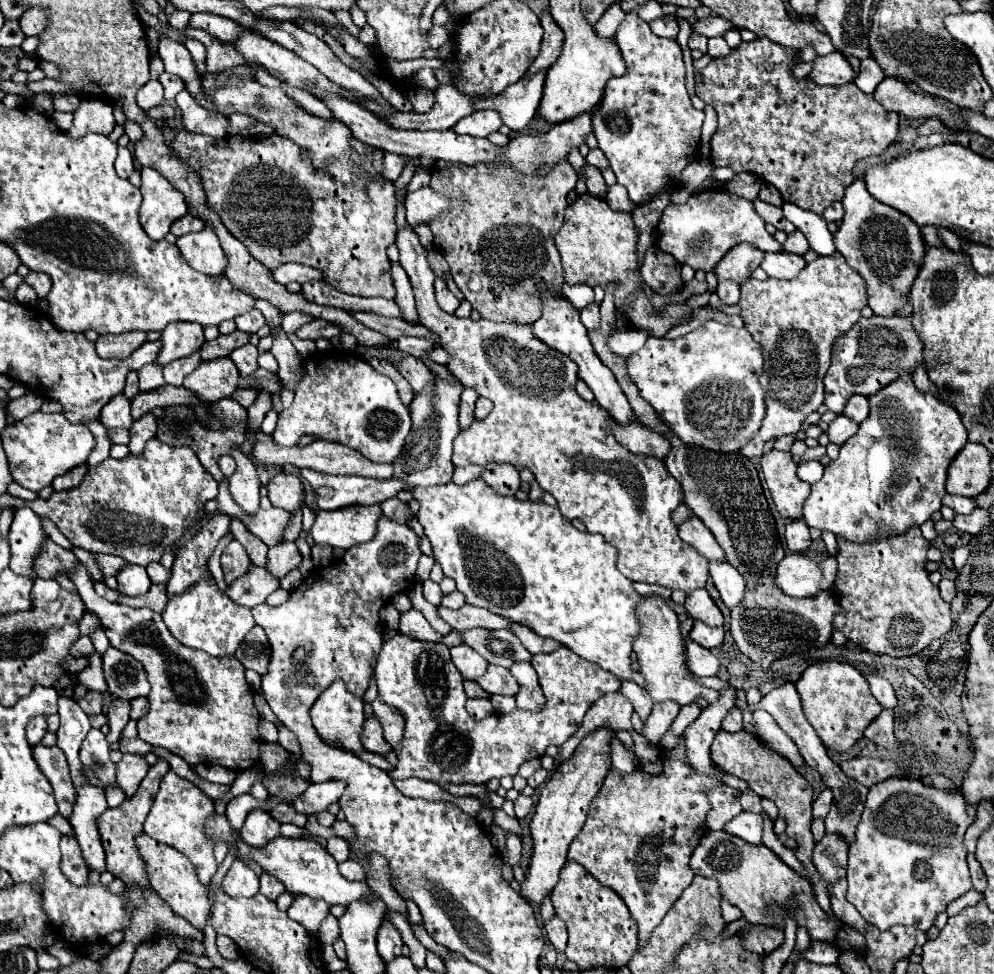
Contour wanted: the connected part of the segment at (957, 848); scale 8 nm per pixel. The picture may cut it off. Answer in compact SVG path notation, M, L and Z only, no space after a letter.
M888 778L872 786L856 840L848 846L846 900L880 930L904 924L926 932L952 900L972 888L964 832L974 818L976 808L966 804L960 788L936 788L918 778Z

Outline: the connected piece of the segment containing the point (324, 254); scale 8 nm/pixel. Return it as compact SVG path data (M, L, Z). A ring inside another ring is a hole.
M180 128L170 142L170 148L180 160L184 160L190 168L194 168L194 172L200 174L202 188L206 192L206 204L268 270L274 270L286 262L298 262L322 270L324 282L344 294L382 296L394 300L390 262L386 258L386 248L394 244L396 238L396 194L390 182L364 184L360 180L352 186L338 184L336 180L322 176L322 172L314 172L314 168L310 168L310 160L298 152L298 146L290 144L290 140L282 140L278 134L262 140L248 136L228 136L214 140L210 136Z

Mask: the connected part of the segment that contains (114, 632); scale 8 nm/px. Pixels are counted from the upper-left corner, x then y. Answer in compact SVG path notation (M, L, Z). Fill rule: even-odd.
M78 564L70 580L76 584L86 608L96 612L110 646L130 654L142 662L150 682L150 710L138 720L138 736L184 758L190 766L206 762L228 770L246 770L258 764L260 715L254 708L252 690L244 680L244 666L236 656L214 658L200 650L190 650L170 636L162 616L148 608L134 610L130 606L102 600L94 592L94 584L84 564Z

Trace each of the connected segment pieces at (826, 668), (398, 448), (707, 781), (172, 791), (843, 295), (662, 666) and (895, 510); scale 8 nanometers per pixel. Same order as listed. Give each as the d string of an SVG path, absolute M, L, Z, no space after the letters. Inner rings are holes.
M824 660L808 666L796 682L796 690L802 700L802 712L820 736L826 750L848 752L862 738L866 726L882 712L866 678L846 662Z
M336 352L336 354L332 354L332 356L328 356L320 362L312 362L312 360L308 362L306 360L294 402L288 410L280 412L278 426L276 426L272 436L278 444L292 446L292 444L298 444L298 440L304 434L314 434L316 438L338 442L338 444L344 444L348 448L354 448L356 452L370 458L372 462L390 464L402 452L404 438L408 436L410 428L412 428L410 412L402 404L402 400L398 398L394 382L388 376L378 374L366 360L360 360L350 352Z
M682 742L676 750L668 752L668 756L662 756L656 762L642 764L628 776L620 776L616 770L610 770L600 792L590 804L590 812L580 834L572 840L568 848L568 860L584 866L594 878L598 878L604 886L612 888L624 900L632 920L638 924L638 950L644 948L654 928L662 922L670 906L678 900L682 890L694 878L688 862L704 830L708 830L706 812L710 810L710 804L706 804L706 796L702 796L700 788L716 786L722 786L718 778L698 776L686 764Z
M168 770L162 778L162 786L158 792L158 798L154 798L152 810L144 822L144 832L152 836L154 840L168 844L182 854L190 858L190 862L196 868L196 874L202 884L208 884L214 872L218 870L218 864L212 854L212 842L204 834L204 820L214 812L214 802L192 782L180 778L176 772Z
M836 252L834 256L820 256L810 262L798 278L794 280L748 280L742 284L742 296L738 306L742 308L742 320L746 330L762 344L764 350L764 372L760 376L760 384L766 392L766 418L762 428L750 444L746 444L740 452L746 458L760 458L764 454L764 444L770 438L780 438L784 434L798 434L800 424L810 412L816 412L824 402L824 374L830 366L830 352L834 340L852 328L858 322L862 308L868 304L866 280L846 264L844 256Z
M648 594L642 596L642 600L638 602L636 608L636 618L642 624L640 632L634 640L634 652L638 654L638 662L640 662L640 674L646 678L648 682L648 694L652 698L652 702L664 702L664 700L676 700L678 704L690 704L694 698L702 696L706 698L710 704L718 700L718 692L700 686L698 682L692 680L690 670L686 668L686 658L684 658L684 638L678 632L680 622L676 618L676 612L666 604L664 598Z
M902 376L896 378L896 380L890 382L888 386L880 388L880 392L868 396L868 404L870 404L870 414L868 414L868 418L858 426L858 432L840 448L840 456L838 456L834 462L828 464L828 468L824 470L822 480L816 482L816 484L812 484L812 494L808 496L806 504L804 504L804 522L806 522L810 528L830 530L832 534L842 536L842 538L846 538L846 540L854 540L854 542L880 540L880 538L884 538L884 536L890 536L890 532L892 532L892 534L896 534L896 532L898 532L898 534L900 534L900 532L906 532L906 530L908 530L910 526L914 526L914 524L918 524L918 526L924 524L924 522L932 516L932 512L938 512L940 506L942 506L940 500L942 500L942 496L946 494L946 488L944 488L944 484L946 484L946 470L948 470L950 462L954 460L954 456L960 452L960 448L966 446L966 442L968 442L968 434L966 434L966 428L964 428L964 424L962 424L958 412L954 412L954 408L950 408L950 406L946 406L946 404L940 404L940 400L938 400L936 396L920 392L910 378L902 378Z

